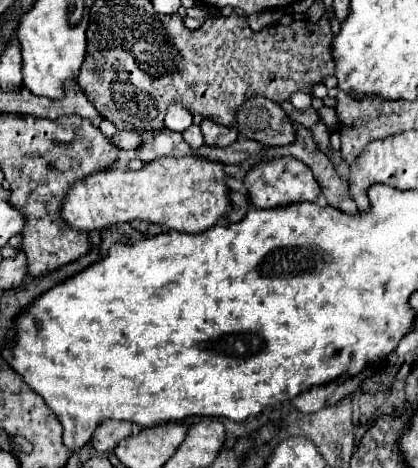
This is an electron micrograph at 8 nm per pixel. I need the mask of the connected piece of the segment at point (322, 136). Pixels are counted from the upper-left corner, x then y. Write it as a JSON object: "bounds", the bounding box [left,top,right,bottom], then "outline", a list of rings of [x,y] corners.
{"bounds":[310,120,331,153],"outline":[[[320,120],[315,127],[310,128],[313,139],[321,151],[331,153],[330,132],[325,124]]]}

